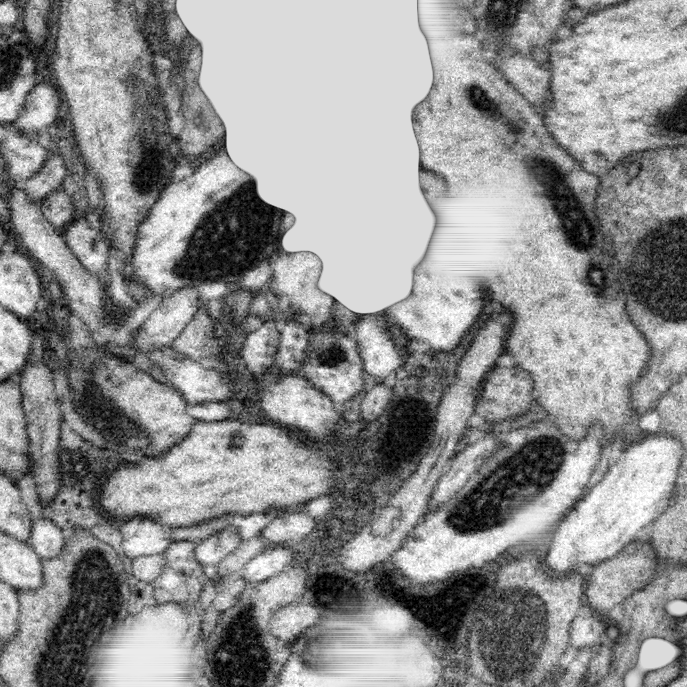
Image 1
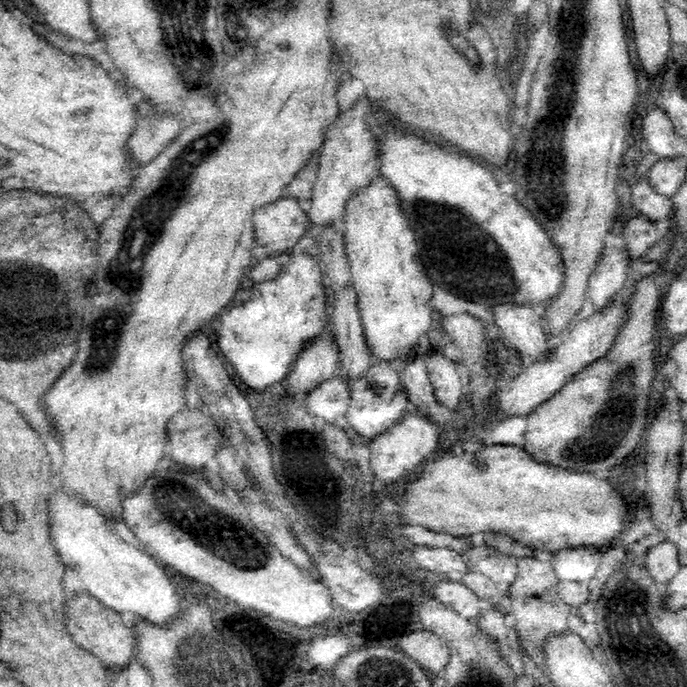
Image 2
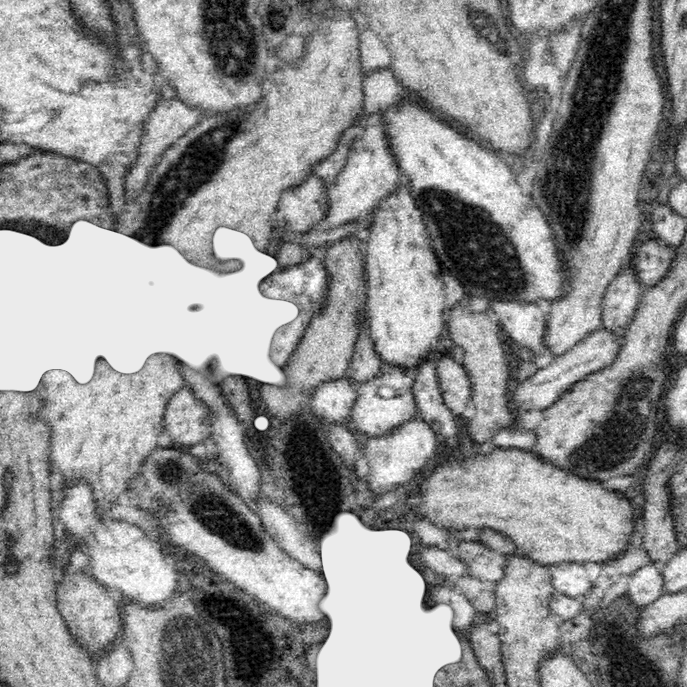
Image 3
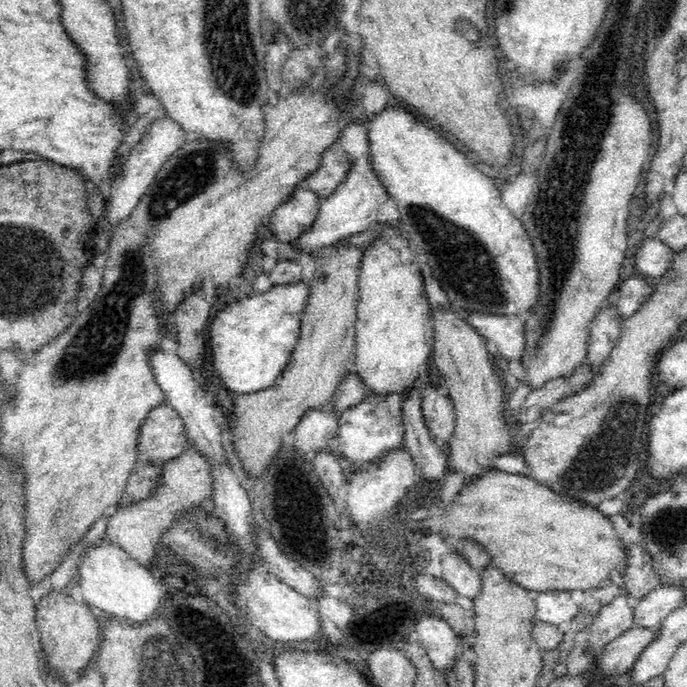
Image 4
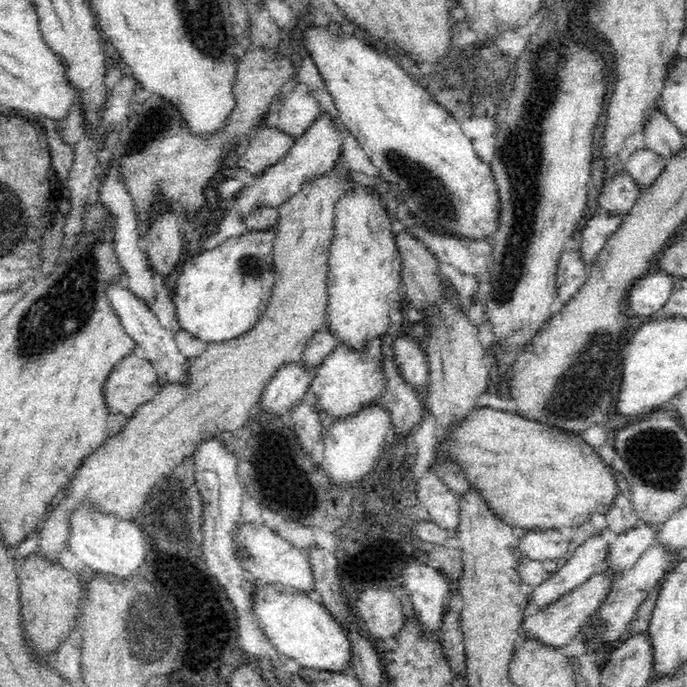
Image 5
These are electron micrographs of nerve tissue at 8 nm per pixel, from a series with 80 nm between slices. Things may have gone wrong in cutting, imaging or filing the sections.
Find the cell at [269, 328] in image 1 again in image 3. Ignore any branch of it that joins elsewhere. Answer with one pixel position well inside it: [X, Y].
[455, 382]

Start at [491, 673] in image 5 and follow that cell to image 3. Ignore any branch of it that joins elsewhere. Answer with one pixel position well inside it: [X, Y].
[529, 631]

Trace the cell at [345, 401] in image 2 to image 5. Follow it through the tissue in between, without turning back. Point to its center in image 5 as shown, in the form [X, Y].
[289, 385]

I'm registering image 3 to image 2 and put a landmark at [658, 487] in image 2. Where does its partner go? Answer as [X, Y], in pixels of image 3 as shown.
[657, 501]

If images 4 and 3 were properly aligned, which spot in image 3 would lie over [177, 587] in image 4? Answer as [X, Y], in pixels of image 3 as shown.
[197, 577]

